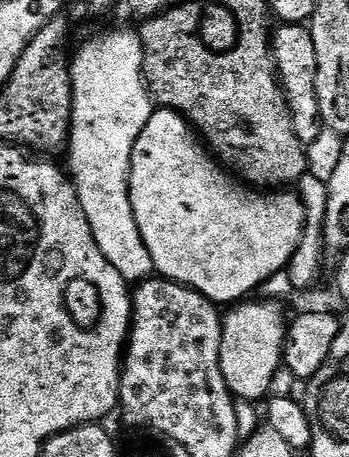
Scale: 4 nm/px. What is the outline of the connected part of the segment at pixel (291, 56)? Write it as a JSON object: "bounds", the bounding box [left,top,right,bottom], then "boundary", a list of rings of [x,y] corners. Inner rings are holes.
{"bounds":[272,23,324,146],"boundary":[[[302,23],[279,24],[272,33],[272,48],[278,79],[286,93],[286,102],[290,104],[296,135],[303,145],[308,146],[324,128],[320,115],[320,99],[316,99],[316,47],[312,43],[309,28]]]}

